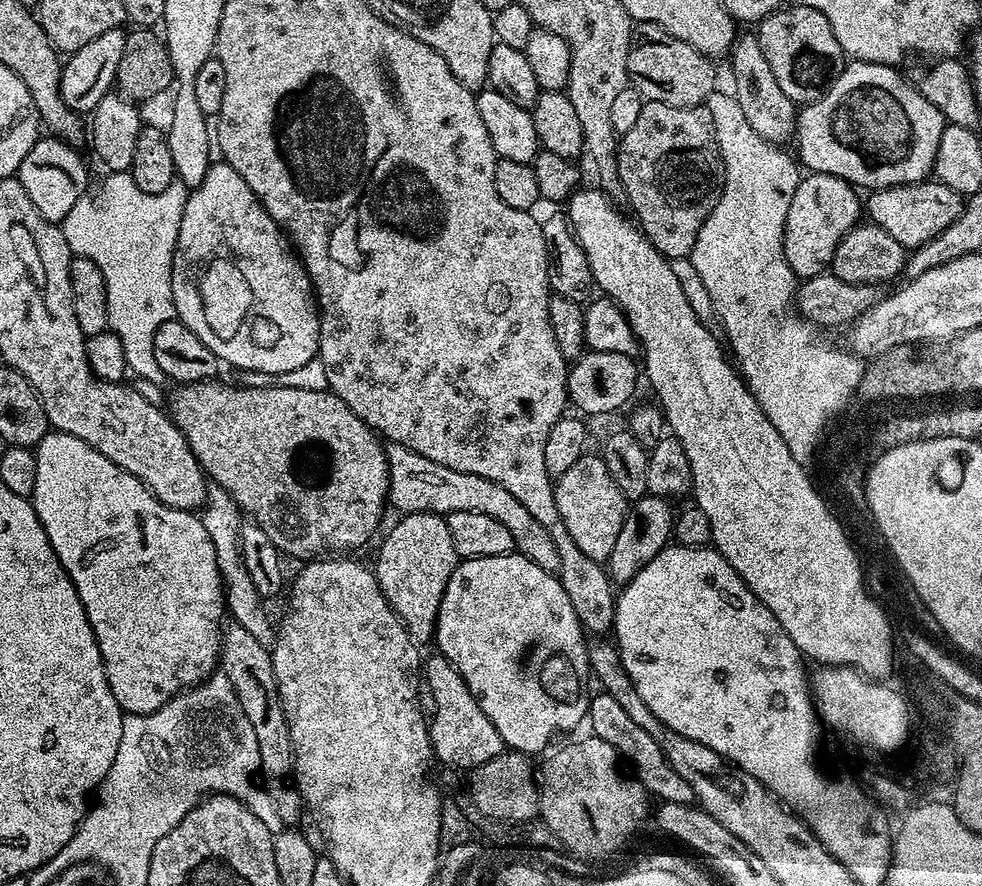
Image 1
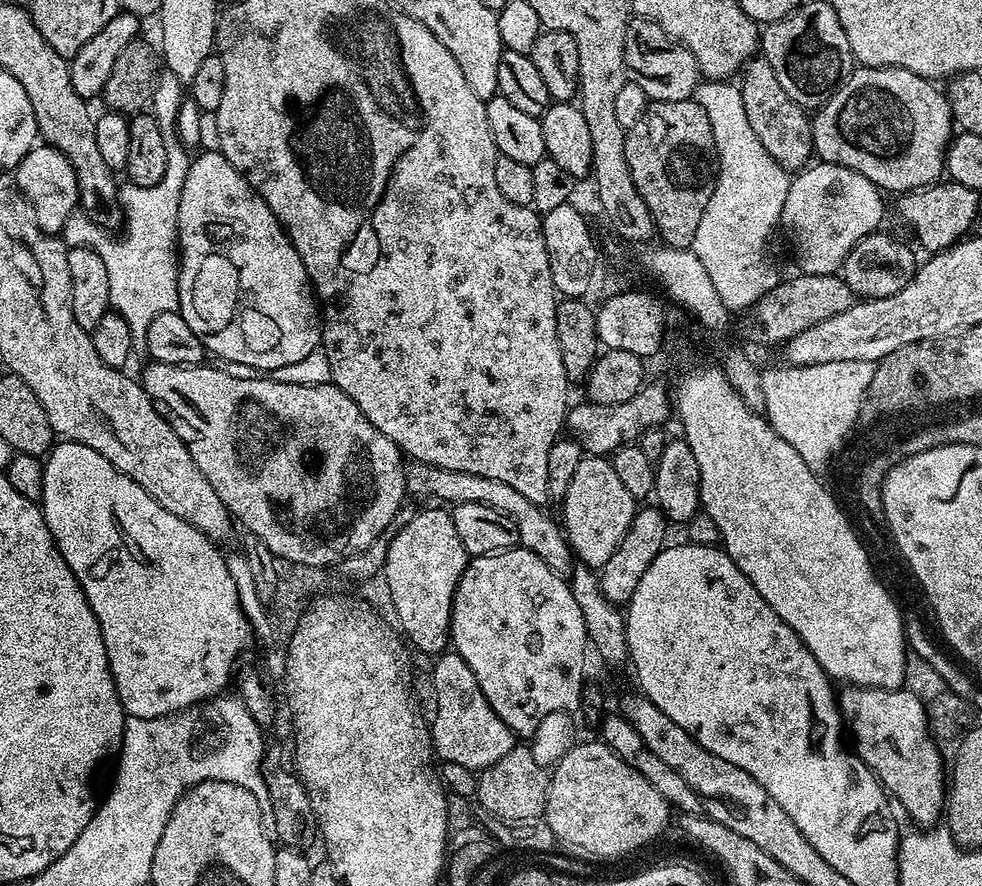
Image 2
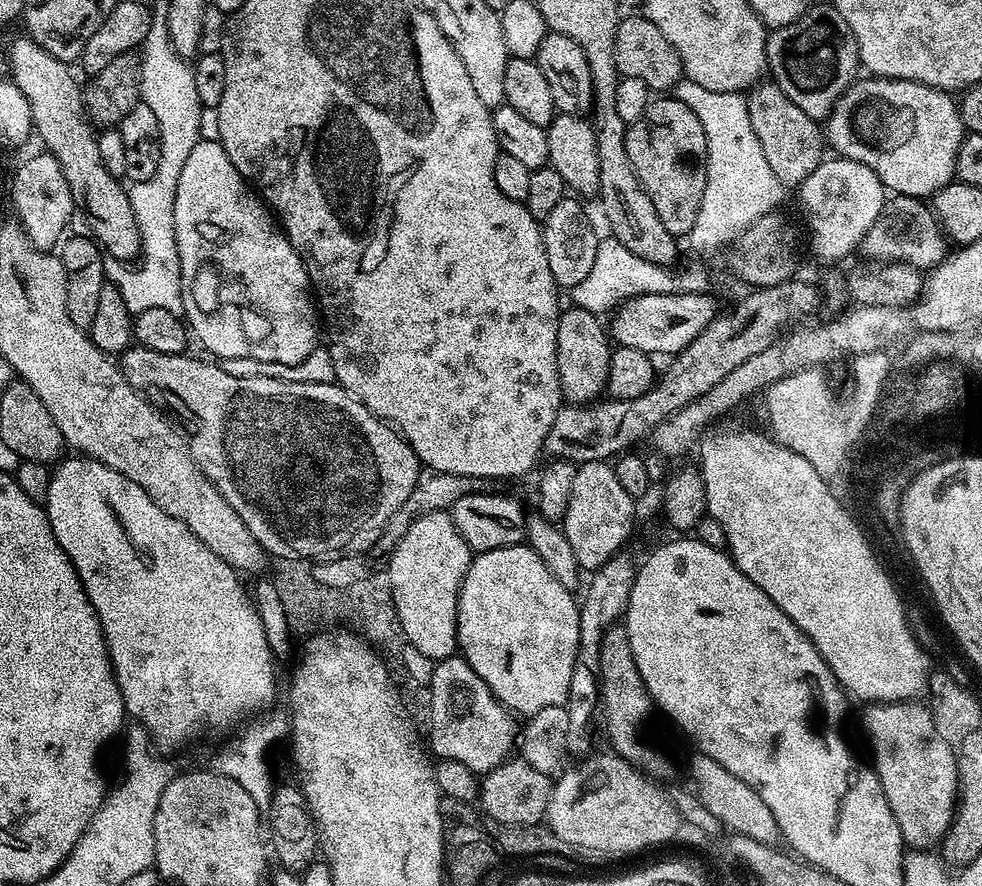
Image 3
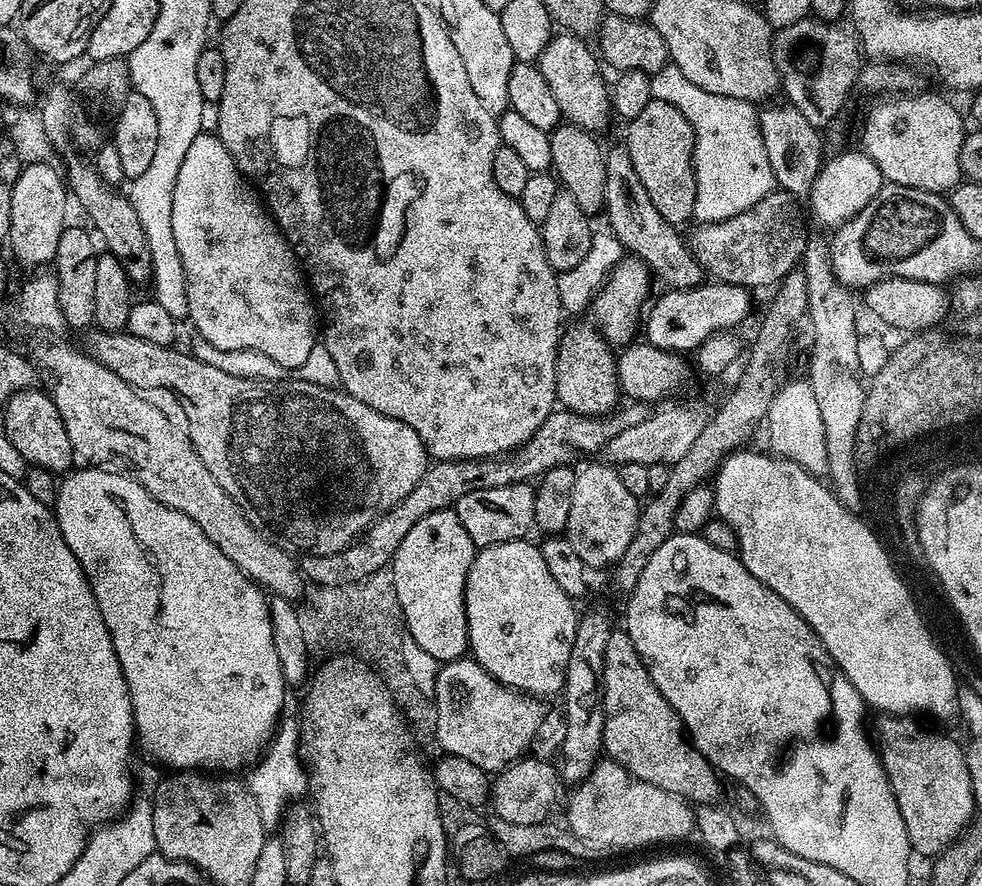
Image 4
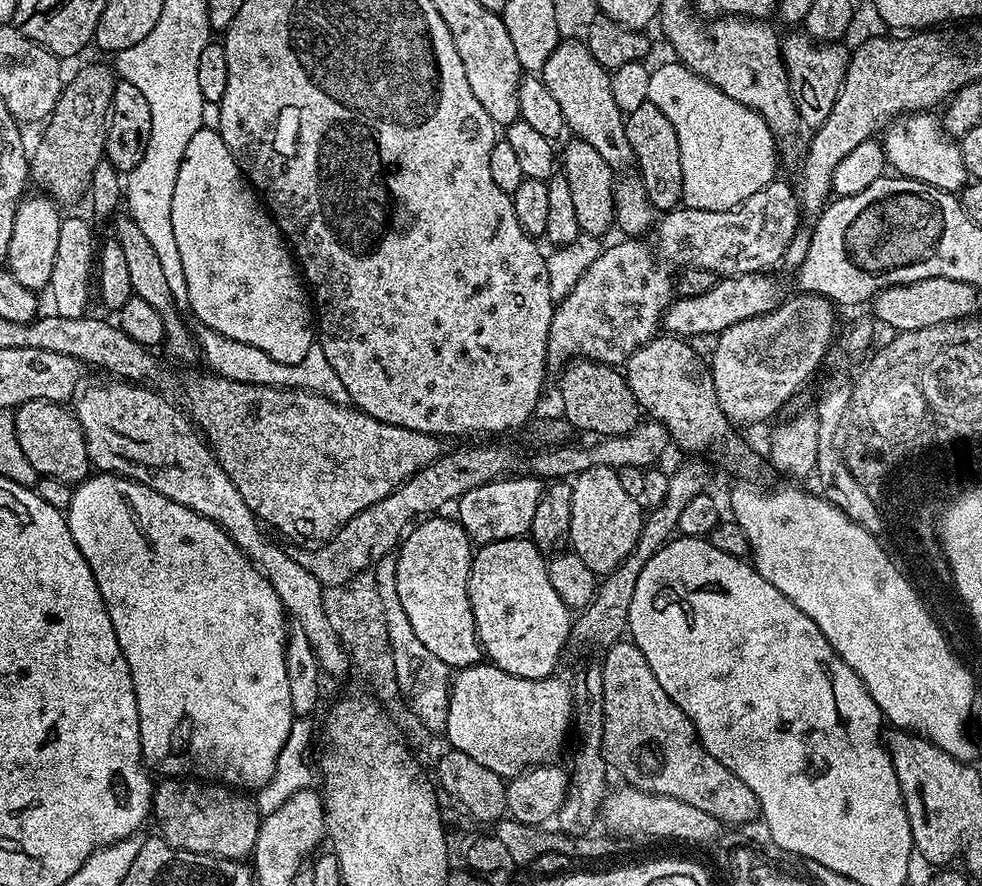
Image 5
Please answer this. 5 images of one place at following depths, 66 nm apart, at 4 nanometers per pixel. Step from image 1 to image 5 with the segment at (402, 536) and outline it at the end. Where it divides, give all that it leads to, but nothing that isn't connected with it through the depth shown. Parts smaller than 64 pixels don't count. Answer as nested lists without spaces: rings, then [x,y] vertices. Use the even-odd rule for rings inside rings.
[[[427,517],[405,535],[396,554],[396,584],[400,603],[420,643],[448,667],[459,670],[483,657],[468,592],[474,548],[459,521],[442,517]]]

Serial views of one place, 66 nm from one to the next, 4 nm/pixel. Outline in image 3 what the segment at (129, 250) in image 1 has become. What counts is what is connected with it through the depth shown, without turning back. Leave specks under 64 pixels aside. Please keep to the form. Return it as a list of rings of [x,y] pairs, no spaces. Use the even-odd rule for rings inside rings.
[[[153,19],[148,36],[144,39],[139,78],[141,101],[150,106],[150,110],[154,110],[154,115],[160,119],[162,158],[158,158],[158,170],[154,170],[154,178],[146,178],[146,182],[138,182],[128,188],[130,206],[134,206],[134,218],[142,234],[138,257],[140,268],[133,270],[129,280],[117,279],[115,285],[122,294],[122,302],[126,302],[134,314],[146,310],[170,310],[180,314],[183,313],[184,303],[180,259],[174,238],[174,194],[178,190],[182,166],[186,166],[186,157],[202,139],[202,105],[194,86],[192,64],[174,50],[168,37],[167,23],[163,19]]]

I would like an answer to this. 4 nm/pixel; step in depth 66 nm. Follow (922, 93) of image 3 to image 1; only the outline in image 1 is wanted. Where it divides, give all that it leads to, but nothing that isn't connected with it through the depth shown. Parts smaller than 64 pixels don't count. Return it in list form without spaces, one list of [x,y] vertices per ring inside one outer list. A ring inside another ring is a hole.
[[[852,60],[845,63],[823,96],[819,96],[813,104],[805,104],[799,109],[794,137],[795,155],[809,173],[836,175],[860,190],[918,184],[933,175],[938,142],[942,142],[946,127],[944,115],[938,106],[922,96],[915,83],[907,84],[896,71],[891,64]]]

